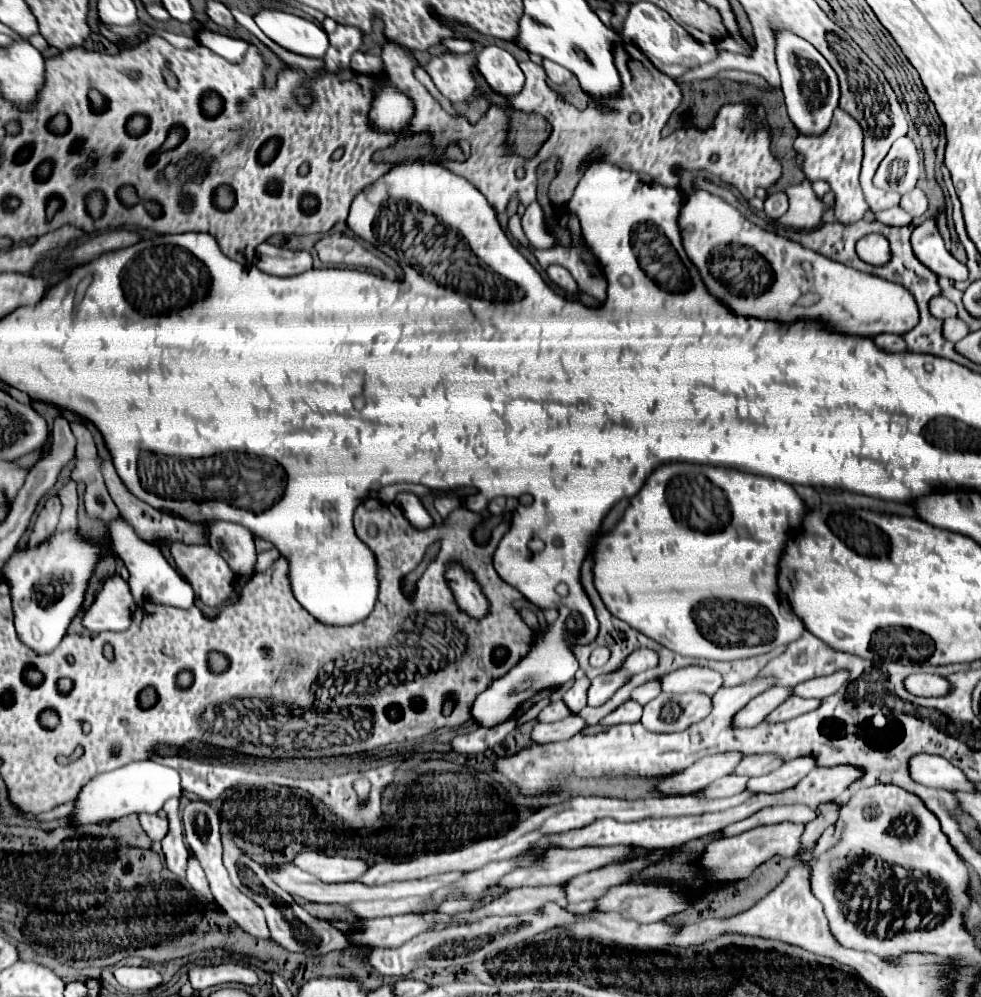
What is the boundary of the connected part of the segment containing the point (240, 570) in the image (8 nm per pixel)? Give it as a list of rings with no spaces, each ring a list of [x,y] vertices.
[[[213,522],[209,524],[209,544],[217,550],[237,578],[251,578],[255,574],[257,550],[253,534],[237,524]]]

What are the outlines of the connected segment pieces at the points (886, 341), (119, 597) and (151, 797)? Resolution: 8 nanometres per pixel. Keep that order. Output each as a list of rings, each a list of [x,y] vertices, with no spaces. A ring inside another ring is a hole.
[[[879,334],[873,338],[873,342],[877,344],[877,348],[887,350],[887,352],[905,352],[907,350],[905,340],[897,334]]]
[[[113,576],[105,582],[91,608],[85,612],[83,626],[91,632],[123,632],[131,626],[135,602],[129,584],[121,576]]]
[[[131,762],[123,768],[103,772],[93,776],[81,790],[75,800],[75,808],[69,818],[69,826],[83,824],[101,824],[125,818],[129,814],[157,814],[167,798],[181,796],[181,784],[177,770],[157,764],[157,762]]]

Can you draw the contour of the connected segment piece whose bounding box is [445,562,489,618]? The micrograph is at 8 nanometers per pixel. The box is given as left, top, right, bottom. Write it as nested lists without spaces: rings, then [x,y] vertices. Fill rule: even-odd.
[[[449,562],[445,572],[451,574],[449,578],[445,576],[445,580],[454,593],[457,606],[471,618],[485,618],[489,612],[489,602],[469,570],[459,566],[457,562]]]

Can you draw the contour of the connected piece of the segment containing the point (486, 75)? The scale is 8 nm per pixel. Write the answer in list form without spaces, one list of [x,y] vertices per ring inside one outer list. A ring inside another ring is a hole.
[[[487,46],[477,54],[477,72],[489,88],[501,96],[519,94],[525,82],[517,60],[499,46]]]

